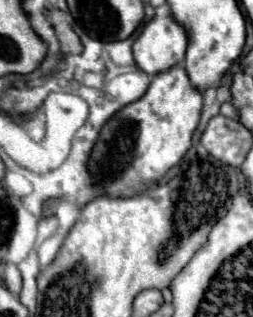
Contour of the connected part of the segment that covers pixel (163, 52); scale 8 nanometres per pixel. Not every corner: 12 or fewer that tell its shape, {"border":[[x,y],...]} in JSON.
{"border":[[154,17],[134,41],[136,67],[164,73],[184,61],[186,31]]}

